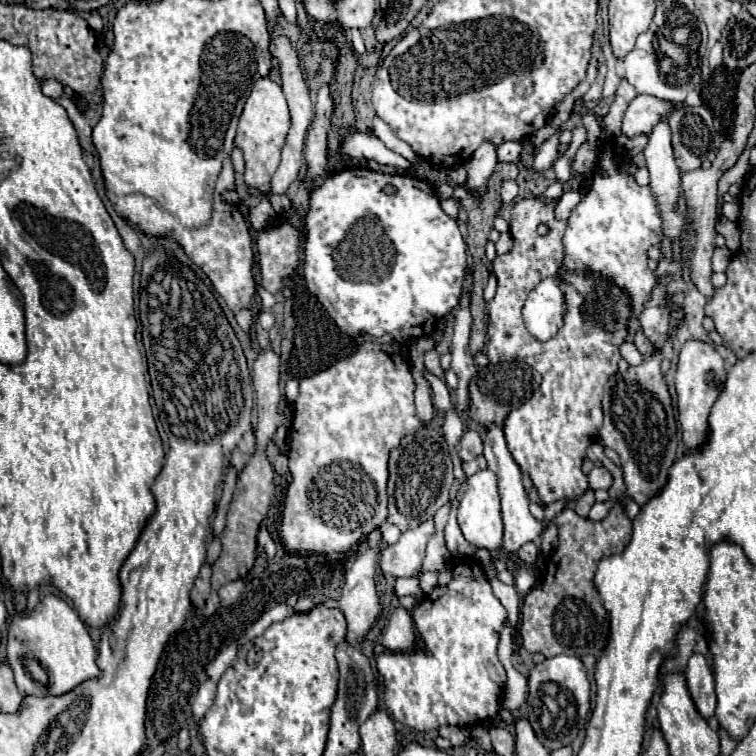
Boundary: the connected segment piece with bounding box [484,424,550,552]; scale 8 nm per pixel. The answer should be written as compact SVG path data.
M492 424L488 426L486 434L484 434L484 456L488 460L488 468L492 472L496 472L498 476L498 484L500 484L500 494L502 494L502 520L504 520L504 544L502 548L508 550L508 552L518 552L522 548L522 544L526 542L534 542L536 538L540 538L544 526L550 522L550 520L536 520L530 510L528 510L528 494L524 490L524 484L522 484L522 472L518 468L518 464L514 462L510 450L506 448L506 440L504 440L504 434L502 430Z

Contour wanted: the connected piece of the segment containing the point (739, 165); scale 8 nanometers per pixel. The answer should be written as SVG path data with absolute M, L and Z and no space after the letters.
M740 156L740 158L738 158L738 162L736 162L730 170L726 170L726 172L722 174L722 178L720 178L720 182L718 182L718 194L722 196L724 192L728 192L728 188L730 188L732 184L744 184L748 174L750 174L748 158Z

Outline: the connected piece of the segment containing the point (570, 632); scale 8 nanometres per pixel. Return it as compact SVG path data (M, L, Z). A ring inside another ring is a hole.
M620 502L620 508L616 508L616 512L612 510L600 522L582 518L566 506L554 523L558 528L558 544L549 557L548 572L542 584L534 586L524 598L520 616L522 644L528 652L542 652L546 658L558 654L600 656L610 636L610 622L594 588L594 572L602 558L620 554L626 548L632 536L632 520L626 516L624 504Z

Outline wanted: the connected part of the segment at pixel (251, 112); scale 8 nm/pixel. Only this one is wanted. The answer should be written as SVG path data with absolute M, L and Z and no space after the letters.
M260 78L252 86L252 92L246 100L246 106L238 122L238 134L234 138L234 146L238 146L244 154L244 162L246 162L244 180L248 186L258 188L260 192L270 190L270 178L274 176L280 164L280 150L286 144L288 130L290 130L290 112L280 84L272 82L270 78Z

